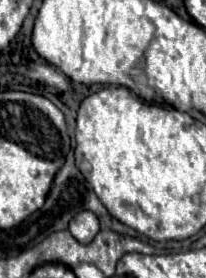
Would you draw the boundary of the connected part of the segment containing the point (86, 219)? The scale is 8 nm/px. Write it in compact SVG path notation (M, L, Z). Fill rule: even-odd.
M79 212L79 216L75 216L69 224L69 232L81 244L89 244L95 238L95 234L99 232L99 220L93 212Z

